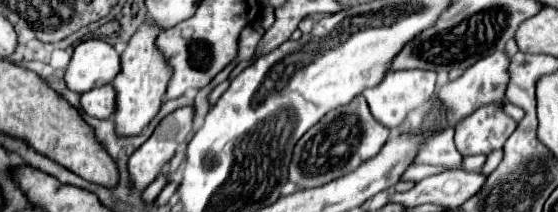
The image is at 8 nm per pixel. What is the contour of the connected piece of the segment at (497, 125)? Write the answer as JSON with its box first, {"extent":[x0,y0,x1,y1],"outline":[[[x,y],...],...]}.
{"extent":[455,103,517,155],"outline":[[[491,103],[479,107],[475,115],[463,119],[455,127],[455,145],[457,151],[467,155],[489,155],[497,149],[503,149],[509,135],[515,131],[517,121],[513,121],[505,111],[503,103]]]}

